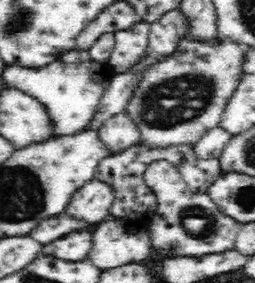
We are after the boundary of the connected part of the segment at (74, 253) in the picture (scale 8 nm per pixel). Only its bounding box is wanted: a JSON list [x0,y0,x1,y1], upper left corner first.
[44,229,92,261]

